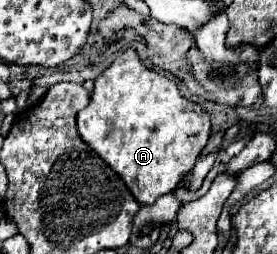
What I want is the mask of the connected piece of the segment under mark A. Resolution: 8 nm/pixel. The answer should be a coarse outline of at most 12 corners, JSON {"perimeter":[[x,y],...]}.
{"perimeter":[[127,48],[77,114],[141,204],[179,186],[209,114]]}

